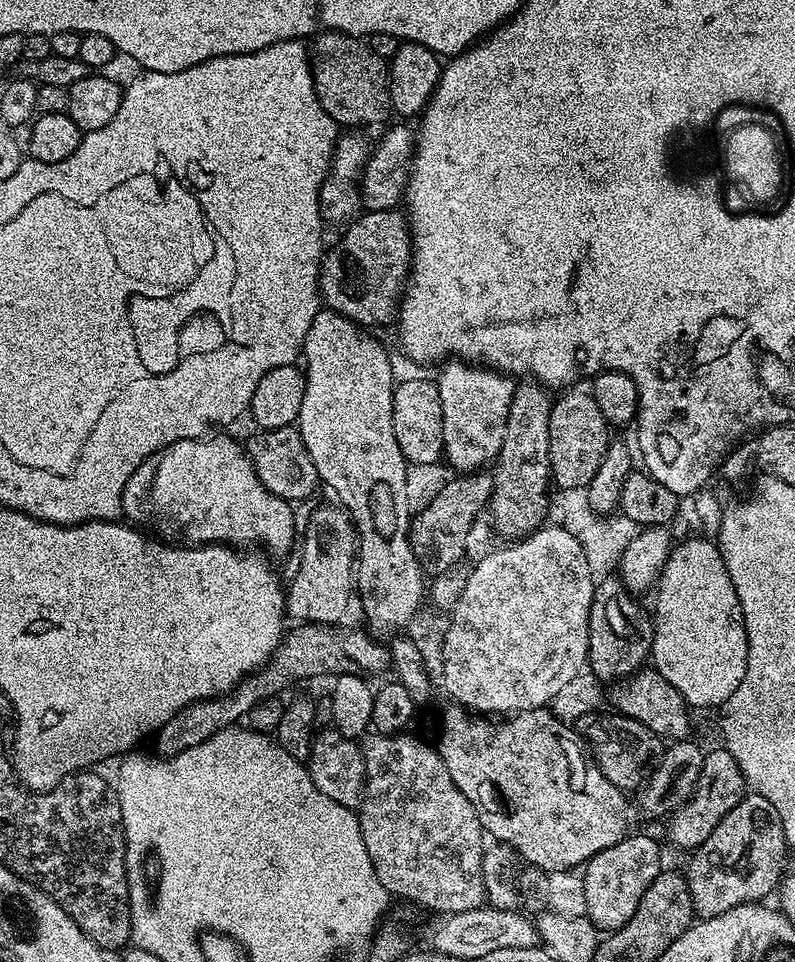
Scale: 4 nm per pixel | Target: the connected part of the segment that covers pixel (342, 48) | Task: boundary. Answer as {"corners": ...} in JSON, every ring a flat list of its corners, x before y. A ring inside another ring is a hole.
{"corners":[[324,31,316,37,316,44,313,43,312,50,316,59,313,63,312,77,314,78,315,94,319,98,319,104,332,118,337,125,346,125,346,128,356,128,358,124,374,124,382,121,386,114,391,111,391,100,389,98,388,65,385,57,374,54,366,44,361,42,359,37,345,34,345,32]]}

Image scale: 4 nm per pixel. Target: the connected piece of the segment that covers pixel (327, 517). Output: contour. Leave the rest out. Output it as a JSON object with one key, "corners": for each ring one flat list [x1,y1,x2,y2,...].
{"corners":[[335,505,316,509,302,534,298,568,287,585,285,613,296,622,335,625,350,604,358,549,357,533,349,515]]}

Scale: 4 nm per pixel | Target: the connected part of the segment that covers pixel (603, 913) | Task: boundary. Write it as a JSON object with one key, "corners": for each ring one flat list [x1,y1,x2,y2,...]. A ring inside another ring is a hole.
{"corners":[[629,834,624,839,594,854,583,865,584,909,593,926,604,934,611,934,626,926,638,909,647,888,662,871,660,848,648,836]]}

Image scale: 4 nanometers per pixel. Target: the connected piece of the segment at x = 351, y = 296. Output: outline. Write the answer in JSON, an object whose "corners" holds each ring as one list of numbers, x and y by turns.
{"corners":[[400,210,365,211,344,230,340,248,329,247,320,265,318,287,323,303,359,326,393,323,412,263,407,215]]}

